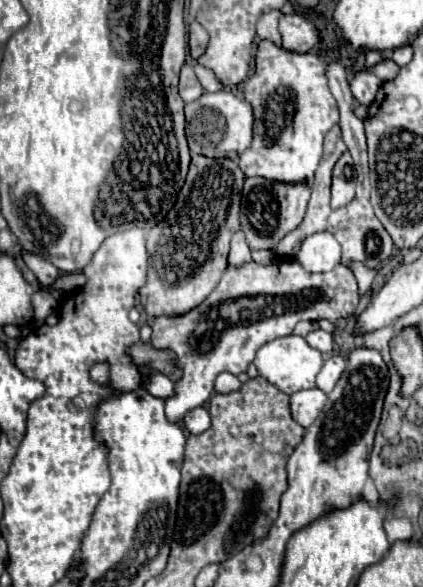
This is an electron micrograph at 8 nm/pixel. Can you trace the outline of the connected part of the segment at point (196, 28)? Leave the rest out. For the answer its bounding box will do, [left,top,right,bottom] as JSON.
[189,22,209,60]

